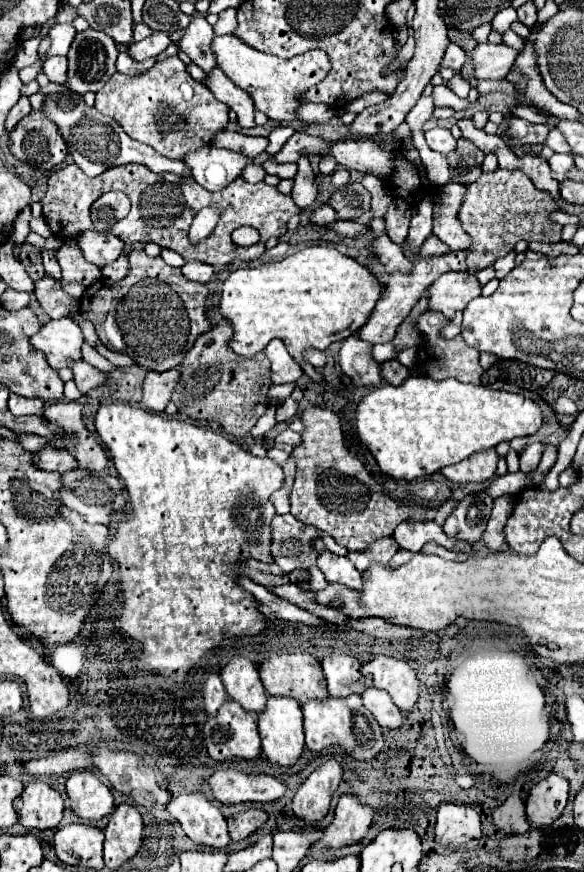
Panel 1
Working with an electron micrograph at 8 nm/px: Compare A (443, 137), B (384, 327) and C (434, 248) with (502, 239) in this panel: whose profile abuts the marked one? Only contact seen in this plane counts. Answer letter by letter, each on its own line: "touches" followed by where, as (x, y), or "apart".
A: apart
B: touches (466, 261)
C: apart

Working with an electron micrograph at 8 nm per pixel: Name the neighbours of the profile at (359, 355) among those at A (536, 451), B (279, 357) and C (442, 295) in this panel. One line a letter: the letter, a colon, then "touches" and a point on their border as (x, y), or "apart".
A: apart
B: apart
C: apart

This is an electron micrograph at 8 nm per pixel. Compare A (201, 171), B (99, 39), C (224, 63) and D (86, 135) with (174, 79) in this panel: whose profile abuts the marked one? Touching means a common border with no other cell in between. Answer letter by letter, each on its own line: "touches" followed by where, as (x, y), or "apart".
A: touches (197, 150)
B: touches (106, 82)
C: apart
D: touches (135, 139)

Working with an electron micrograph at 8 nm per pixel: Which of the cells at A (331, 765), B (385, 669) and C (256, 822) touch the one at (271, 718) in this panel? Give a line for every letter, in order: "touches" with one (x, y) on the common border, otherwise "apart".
A: apart
B: apart
C: apart

